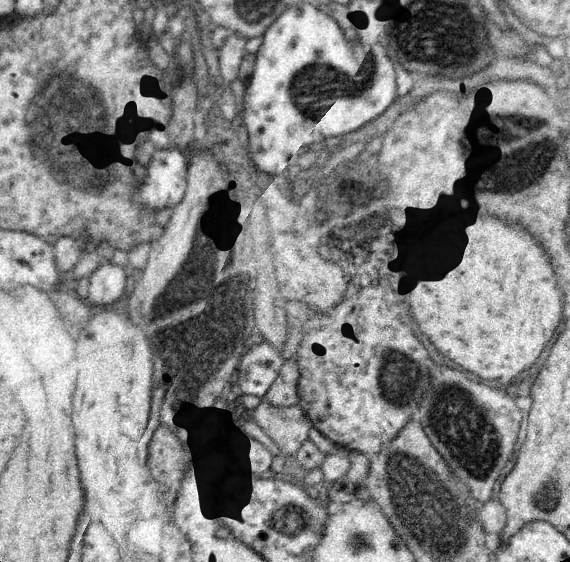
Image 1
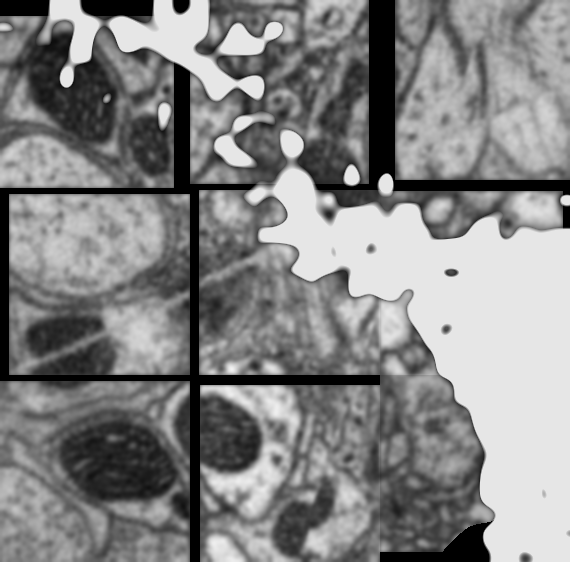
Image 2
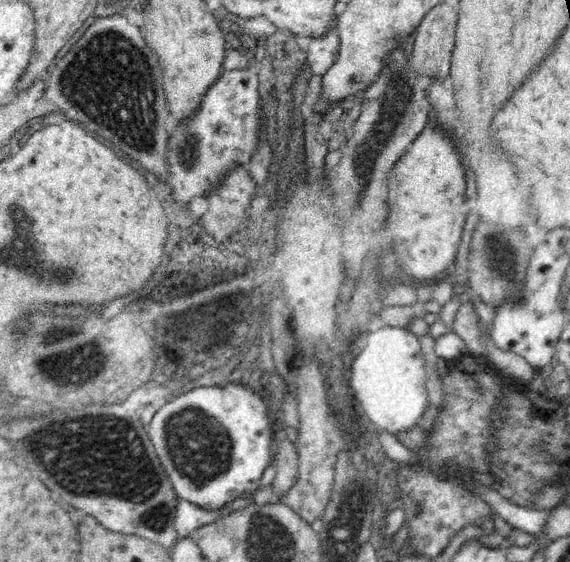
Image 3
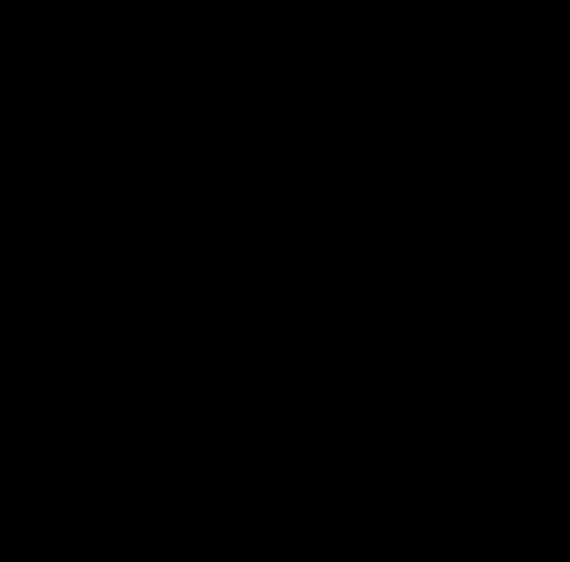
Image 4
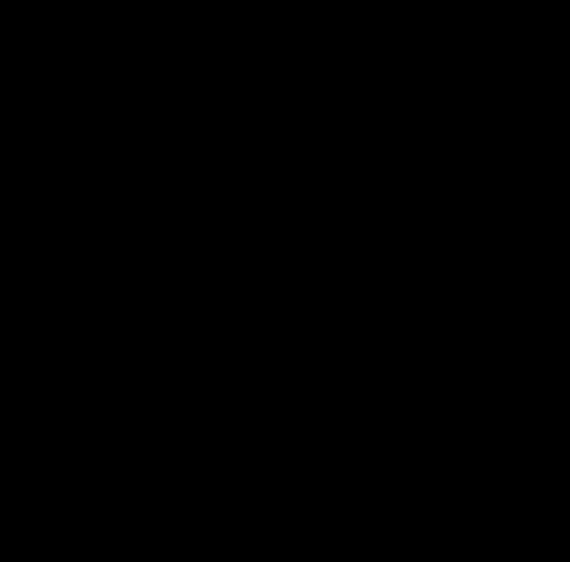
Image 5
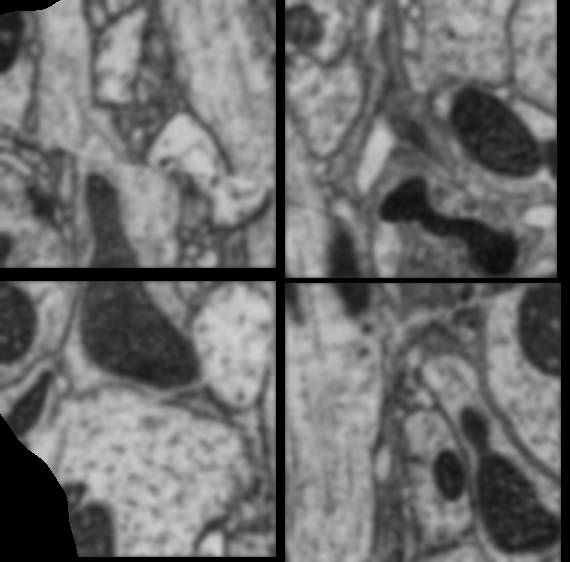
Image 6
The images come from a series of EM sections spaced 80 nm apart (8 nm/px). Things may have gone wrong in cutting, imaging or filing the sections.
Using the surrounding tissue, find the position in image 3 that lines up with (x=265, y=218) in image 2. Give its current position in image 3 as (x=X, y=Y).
(x=268, y=240)

